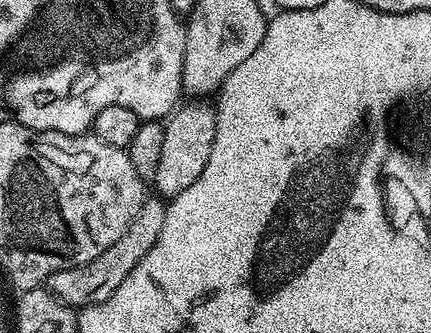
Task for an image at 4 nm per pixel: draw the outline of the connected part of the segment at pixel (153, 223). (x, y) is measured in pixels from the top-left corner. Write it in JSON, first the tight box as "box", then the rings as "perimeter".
{"box":[45,199,167,310],"perimeter":[[[144,199],[141,210],[137,210],[137,214],[133,218],[133,222],[129,222],[125,234],[121,238],[117,238],[117,242],[113,242],[113,246],[109,246],[109,250],[105,250],[105,254],[93,258],[93,262],[88,264],[57,270],[45,282],[47,291],[53,293],[62,304],[66,304],[72,310],[92,308],[93,305],[109,299],[113,290],[129,276],[133,266],[141,258],[145,258],[145,254],[149,254],[153,242],[157,242],[157,234],[161,234],[161,226],[165,222],[167,213],[167,204],[162,199],[154,199]]]}

